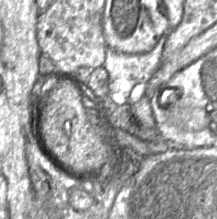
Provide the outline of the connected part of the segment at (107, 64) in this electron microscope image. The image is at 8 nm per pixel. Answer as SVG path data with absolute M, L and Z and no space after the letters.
M163 35L151 51L143 54L127 54L108 47L103 65L109 74L108 94L122 94L128 98L136 85L146 84L162 63L162 53L167 35Z

